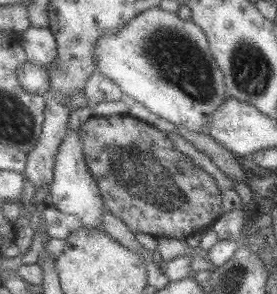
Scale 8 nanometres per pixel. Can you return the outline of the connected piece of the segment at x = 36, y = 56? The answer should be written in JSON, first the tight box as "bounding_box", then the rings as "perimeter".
{"bounding_box":[23,26,59,67],"perimeter":[[[33,26],[23,34],[23,47],[27,50],[29,61],[51,67],[59,60],[59,40],[55,30],[43,26]]]}

